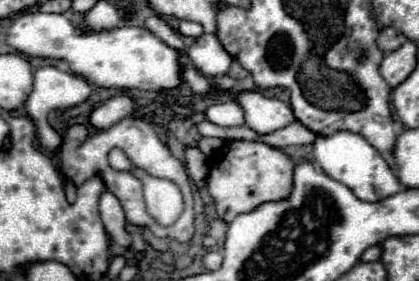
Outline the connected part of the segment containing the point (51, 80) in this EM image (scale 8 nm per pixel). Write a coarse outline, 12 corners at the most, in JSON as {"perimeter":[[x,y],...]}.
{"perimeter":[[54,66],[34,72],[28,116],[42,147],[61,142],[49,124],[50,110],[68,110],[90,96],[86,80]]}

